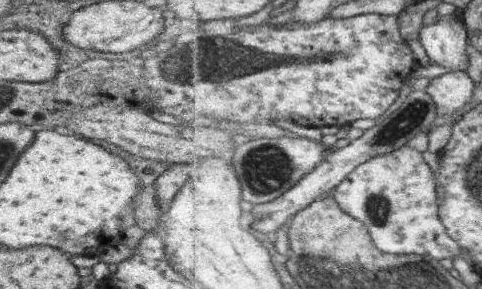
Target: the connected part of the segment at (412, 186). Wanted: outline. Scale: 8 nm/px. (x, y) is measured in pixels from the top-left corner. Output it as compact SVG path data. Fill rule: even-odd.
M405 146L384 155L379 155L362 165L359 165L334 190L334 199L341 209L355 219L363 221L373 236L377 246L388 253L396 255L414 254L416 256L430 256L434 260L454 259L461 256L461 244L454 239L441 220L441 208L436 193L437 179L432 167L426 163L424 155L419 149Z

